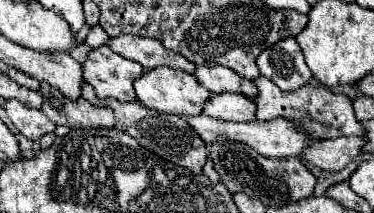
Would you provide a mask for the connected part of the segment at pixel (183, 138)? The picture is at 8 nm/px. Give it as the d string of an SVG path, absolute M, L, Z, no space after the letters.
M84 82L82 86L82 98L92 102L92 104L104 104L104 106L112 106L114 110L114 116L116 116L116 122L120 122L120 126L132 136L136 138L144 148L148 148L150 152L158 154L160 158L172 162L172 164L178 164L182 168L188 168L190 172L196 172L200 174L202 172L202 166L206 162L206 156L208 156L208 150L206 150L206 144L202 144L202 138L194 132L194 128L190 128L190 124L186 124L184 118L180 116L170 116L170 114L160 114L160 112L154 112L154 110L148 110L144 108L138 100L136 102L116 102L116 100L98 100L96 94L94 94L94 88Z

